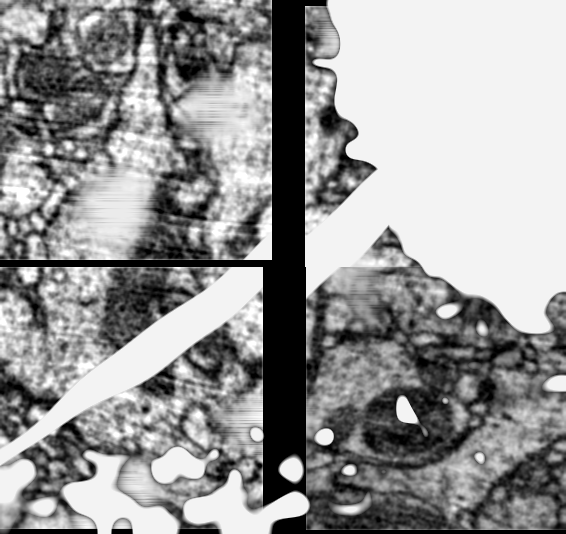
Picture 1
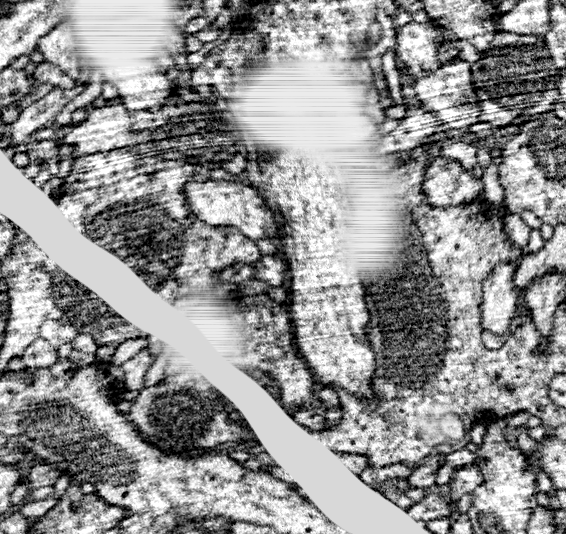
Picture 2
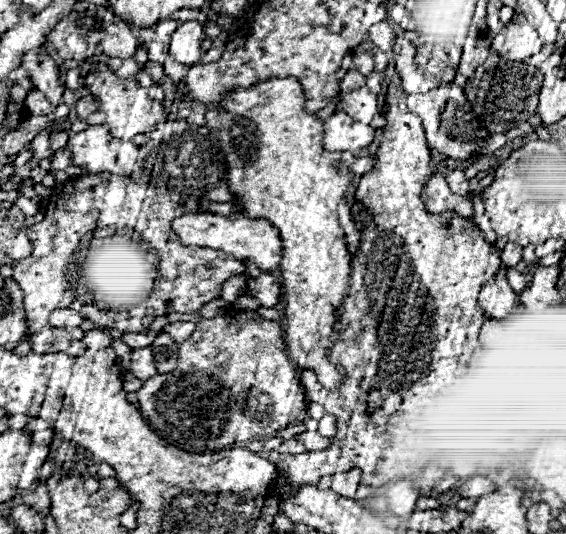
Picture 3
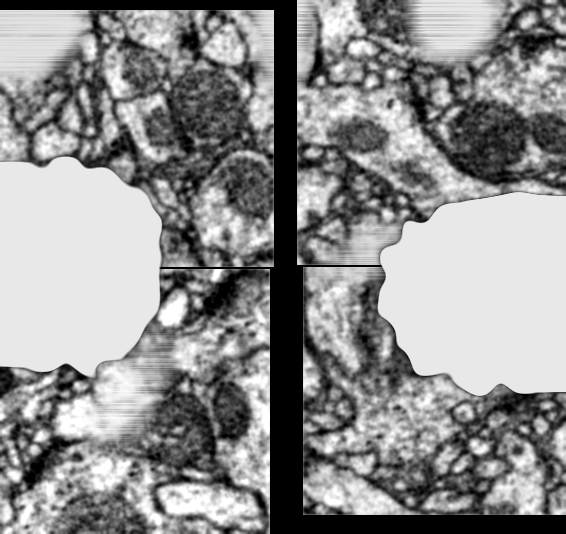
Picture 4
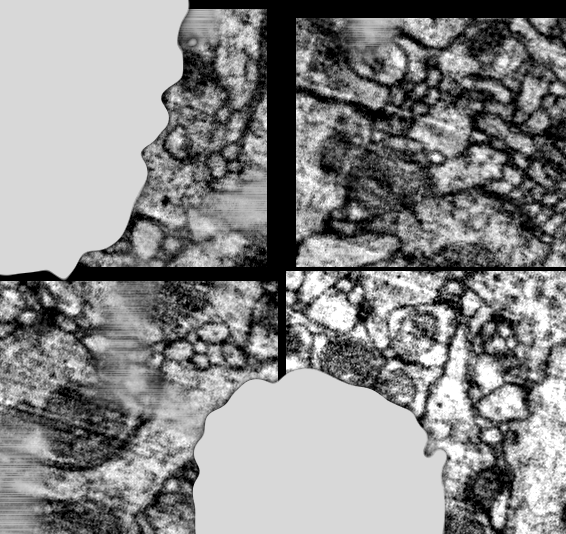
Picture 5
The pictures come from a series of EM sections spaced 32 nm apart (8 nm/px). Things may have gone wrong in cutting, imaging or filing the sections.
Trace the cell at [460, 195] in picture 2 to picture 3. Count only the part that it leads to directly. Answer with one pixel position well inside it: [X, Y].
[437, 198]

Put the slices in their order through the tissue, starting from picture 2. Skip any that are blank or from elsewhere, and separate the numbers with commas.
2, 4, 3, 5, 1

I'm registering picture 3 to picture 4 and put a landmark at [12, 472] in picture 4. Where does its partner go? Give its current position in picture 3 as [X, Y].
[26, 203]

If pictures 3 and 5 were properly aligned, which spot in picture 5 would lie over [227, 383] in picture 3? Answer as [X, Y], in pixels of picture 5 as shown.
[50, 397]

